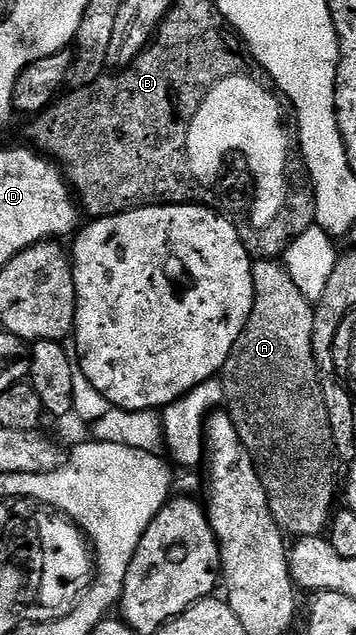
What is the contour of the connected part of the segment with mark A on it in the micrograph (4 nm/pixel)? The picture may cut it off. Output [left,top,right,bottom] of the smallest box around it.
[220,259,336,539]

